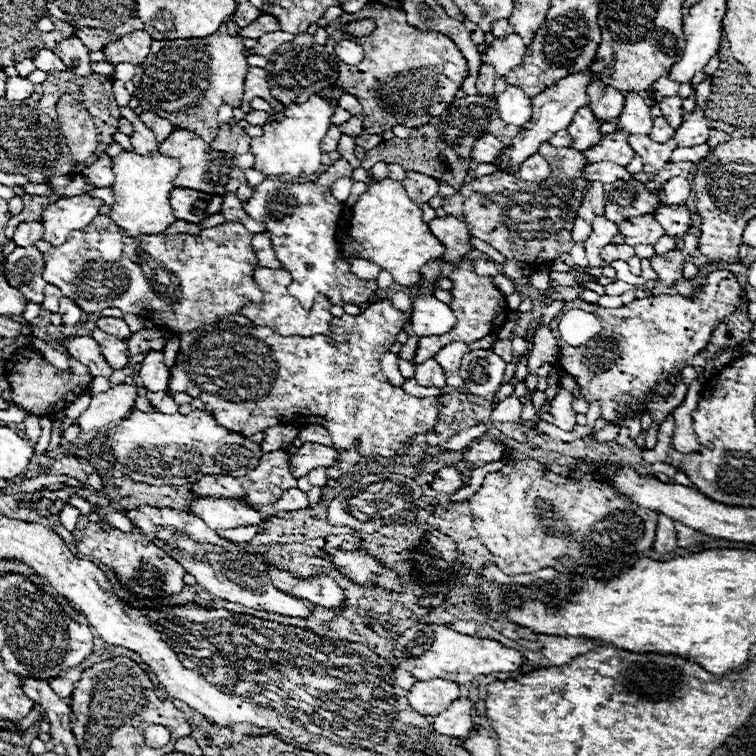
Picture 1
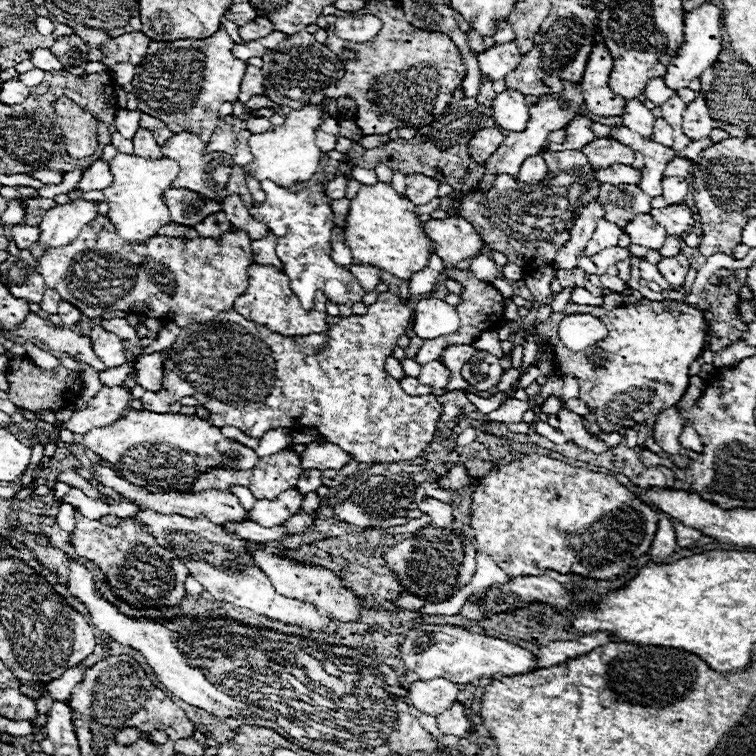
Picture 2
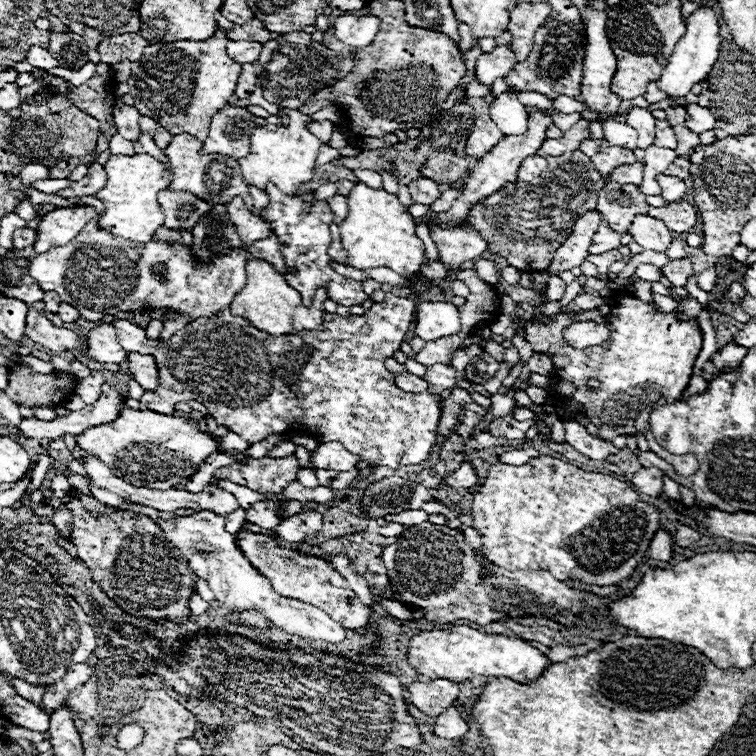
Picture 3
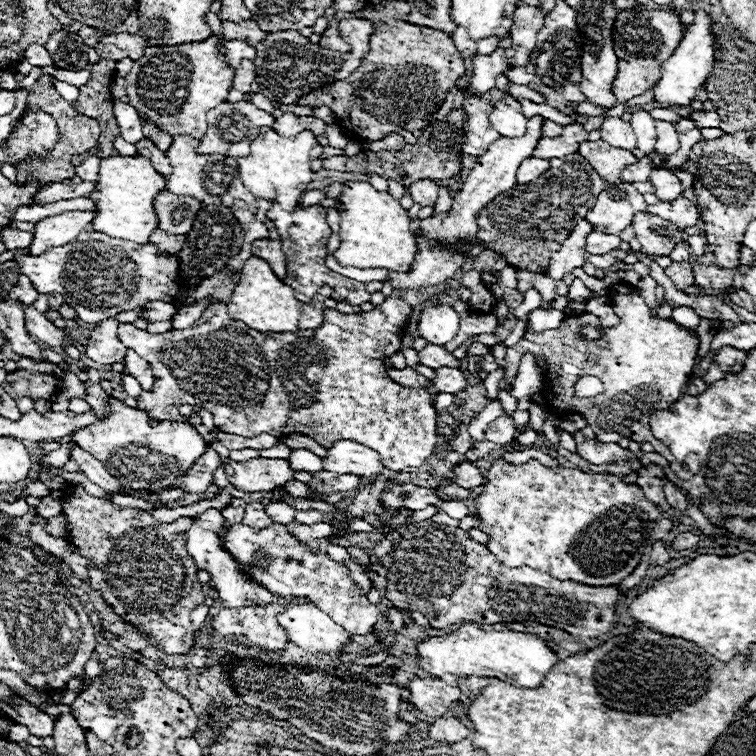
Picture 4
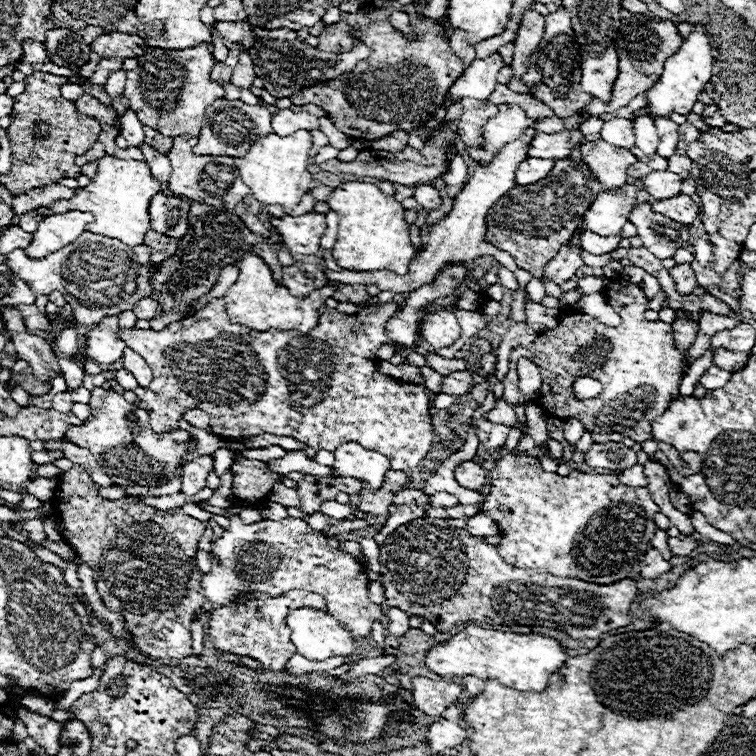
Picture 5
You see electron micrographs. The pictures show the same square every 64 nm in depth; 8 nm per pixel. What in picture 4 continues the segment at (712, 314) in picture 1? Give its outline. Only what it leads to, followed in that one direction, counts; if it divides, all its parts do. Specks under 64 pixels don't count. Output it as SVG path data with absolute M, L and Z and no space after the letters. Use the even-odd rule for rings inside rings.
M626 284L624 286L614 286L612 288L612 294L610 294L610 302L614 306L614 312L620 318L620 324L614 326L614 328L606 328L604 330L604 336L598 342L586 342L586 340L574 336L574 324L600 324L596 316L592 316L592 314L580 314L580 316L566 316L556 330L528 332L518 344L510 346L508 352L506 352L506 366L504 366L504 370L506 370L504 372L504 380L508 382L506 384L506 390L510 392L512 386L514 386L516 370L518 370L518 362L520 362L522 354L530 352L536 358L542 358L546 362L544 390L542 390L542 394L544 394L546 404L552 410L564 410L564 412L576 412L576 414L580 414L586 420L586 424L594 430L598 442L618 442L620 438L630 438L630 440L636 440L636 442L650 442L654 446L654 452L662 454L670 462L670 466L676 472L676 476L680 480L688 480L688 478L692 478L694 474L700 472L700 460L698 460L698 456L696 454L688 454L686 460L684 460L684 464L680 464L674 458L674 454L670 452L670 448L664 446L660 440L656 440L652 436L648 420L650 420L650 416L654 412L666 410L666 406L670 406L672 402L676 402L682 396L682 386L684 386L686 378L690 376L692 366L696 362L698 336L696 334L690 334L688 330L682 330L674 322L652 318L650 316L650 310L648 310L648 306L644 302L644 298L632 286L626 286ZM582 376L596 376L596 378L600 378L604 382L604 392L600 396L594 396L594 398L578 398L572 392L572 386Z

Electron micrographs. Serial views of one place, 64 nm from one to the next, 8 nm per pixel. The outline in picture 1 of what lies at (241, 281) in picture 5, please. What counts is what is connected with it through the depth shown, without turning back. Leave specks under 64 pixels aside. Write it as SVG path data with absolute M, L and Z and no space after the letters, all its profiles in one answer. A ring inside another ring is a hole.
M254 268L254 282L258 284L262 296L262 302L254 304L248 302L246 306L240 308L240 314L252 320L256 326L268 326L274 332L282 336L312 336L312 334L330 334L330 300L324 294L316 296L316 302L310 310L304 310L300 302L288 292L290 284L290 274L284 268Z

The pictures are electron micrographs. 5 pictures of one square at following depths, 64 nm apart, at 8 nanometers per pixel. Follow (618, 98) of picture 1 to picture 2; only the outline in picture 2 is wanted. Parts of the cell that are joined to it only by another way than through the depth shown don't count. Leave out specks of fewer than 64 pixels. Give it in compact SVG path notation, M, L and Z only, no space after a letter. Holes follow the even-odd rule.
M596 30L596 42L592 46L584 78L580 82L586 110L596 116L620 116L624 112L626 100L608 88L608 76L612 68L614 60L606 50L600 30Z

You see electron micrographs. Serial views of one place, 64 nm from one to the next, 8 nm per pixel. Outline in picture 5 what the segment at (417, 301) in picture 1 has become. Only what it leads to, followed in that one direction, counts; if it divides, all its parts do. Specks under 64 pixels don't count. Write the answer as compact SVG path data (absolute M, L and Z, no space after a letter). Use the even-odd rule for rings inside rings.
M448 310L432 312L422 322L422 338L436 350L452 346L460 338L460 324L456 316Z

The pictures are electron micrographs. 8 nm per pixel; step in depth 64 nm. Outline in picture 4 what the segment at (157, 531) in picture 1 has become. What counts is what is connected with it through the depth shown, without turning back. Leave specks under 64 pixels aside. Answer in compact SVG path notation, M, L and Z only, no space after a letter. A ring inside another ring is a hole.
M216 508L206 510L204 514L200 514L198 518L194 518L194 526L186 532L186 540L188 540L188 548L190 548L190 556L194 558L196 568L208 568L212 582L218 590L218 598L224 606L262 606L262 602L278 602L278 596L270 594L266 588L256 586L256 582L250 582L236 566L234 558L230 558L230 554L226 554L226 550L220 546L220 536L218 530L222 528L222 514ZM314 604L288 606L278 614L278 622L296 646L312 654L328 654L350 642L350 634Z

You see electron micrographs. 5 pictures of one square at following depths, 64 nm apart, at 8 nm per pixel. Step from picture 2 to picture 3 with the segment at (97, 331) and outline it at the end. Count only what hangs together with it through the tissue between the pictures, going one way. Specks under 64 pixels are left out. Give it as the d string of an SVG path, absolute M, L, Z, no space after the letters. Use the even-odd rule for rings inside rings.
M102 322L86 336L88 354L92 360L100 364L126 364L126 350L120 346L116 338L116 328L112 322Z

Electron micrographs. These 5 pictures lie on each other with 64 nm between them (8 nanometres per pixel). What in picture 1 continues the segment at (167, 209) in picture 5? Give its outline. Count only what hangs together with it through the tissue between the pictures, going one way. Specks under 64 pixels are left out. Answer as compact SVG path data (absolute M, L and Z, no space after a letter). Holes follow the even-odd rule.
M178 190L170 192L170 206L174 208L176 220L198 224L206 216L220 212L222 198L214 194L202 194L198 190Z

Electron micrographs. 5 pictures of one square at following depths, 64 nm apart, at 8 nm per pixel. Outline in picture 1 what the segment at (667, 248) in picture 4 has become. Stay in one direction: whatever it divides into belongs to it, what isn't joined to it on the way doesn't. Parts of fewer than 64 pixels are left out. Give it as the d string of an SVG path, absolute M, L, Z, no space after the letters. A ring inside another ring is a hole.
M644 214L644 216L632 218L632 220L620 222L618 230L624 236L626 244L630 244L630 246L636 246L636 244L654 246L660 240L660 236L664 236L662 226L658 226L658 222L654 220L652 214Z

